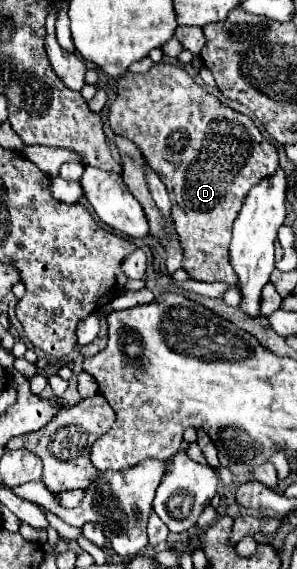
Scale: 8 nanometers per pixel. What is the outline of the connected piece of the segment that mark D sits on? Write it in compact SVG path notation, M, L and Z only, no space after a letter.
M160 61L146 73L124 73L124 77L118 79L118 97L110 107L108 119L116 135L136 143L148 165L158 171L170 193L172 217L184 249L182 269L198 281L222 281L226 285L236 285L236 271L232 269L228 257L232 223L238 217L240 205L250 187L276 171L278 151L274 143L260 133L250 117L224 107L212 93L190 77L184 65L178 63Z

